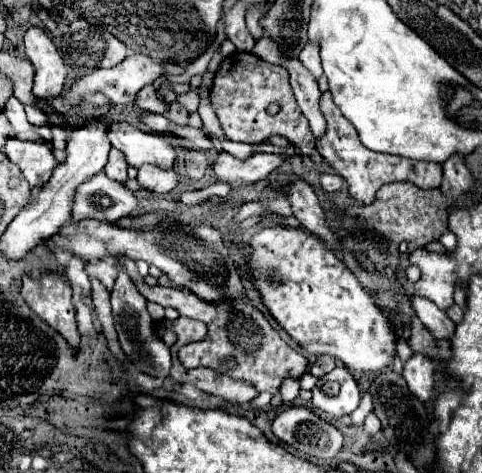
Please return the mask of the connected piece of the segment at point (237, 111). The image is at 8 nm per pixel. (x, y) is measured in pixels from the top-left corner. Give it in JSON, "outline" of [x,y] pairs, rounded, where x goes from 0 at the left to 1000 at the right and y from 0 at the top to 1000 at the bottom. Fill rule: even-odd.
{"outline":[[[506,108],[481,112],[461,129],[456,146],[444,159],[436,214],[456,252],[469,294],[502,302],[539,302],[560,285],[585,285],[598,298],[614,302],[627,328],[643,328],[651,319],[651,294],[647,281],[639,277],[639,252],[631,252],[606,201],[598,175],[598,150],[589,150],[589,142],[581,137],[560,137],[535,125],[531,116]],[[556,218],[577,218],[585,226],[581,239],[556,243],[552,239]]]}

